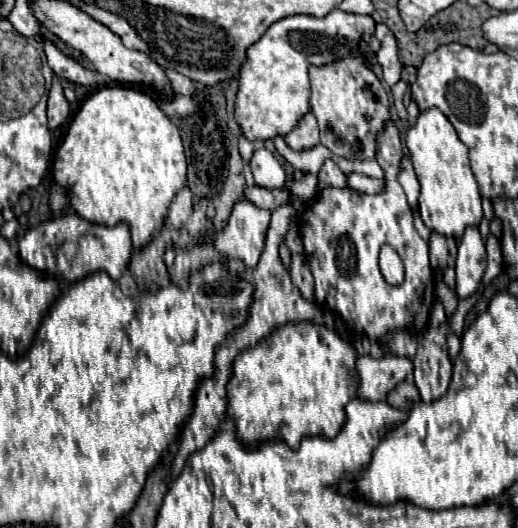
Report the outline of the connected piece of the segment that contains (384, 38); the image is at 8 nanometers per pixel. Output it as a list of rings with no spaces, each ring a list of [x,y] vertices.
[[[383,23],[377,25],[375,35],[377,35],[379,43],[381,43],[381,47],[377,51],[377,63],[381,67],[381,75],[383,75],[387,85],[395,85],[399,81],[399,73],[401,73],[401,67],[403,67],[399,63],[399,55],[397,55],[397,51],[399,51],[397,39],[395,39],[393,31]]]

